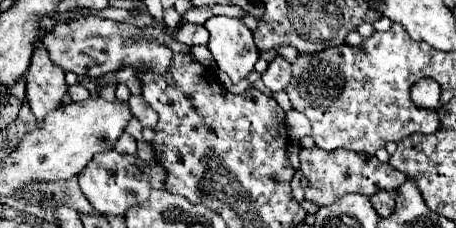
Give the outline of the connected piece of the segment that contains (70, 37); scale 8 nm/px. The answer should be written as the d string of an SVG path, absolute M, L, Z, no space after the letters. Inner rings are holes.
M79 16L73 22L67 24L57 24L51 32L43 36L43 46L47 48L51 60L59 64L63 70L71 70L75 74L83 76L103 76L107 72L117 72L121 64L131 66L139 72L155 70L161 76L171 82L169 76L169 64L173 60L173 52L161 44L149 42L141 38L141 30L129 24L113 22L113 20L101 20L97 16Z

